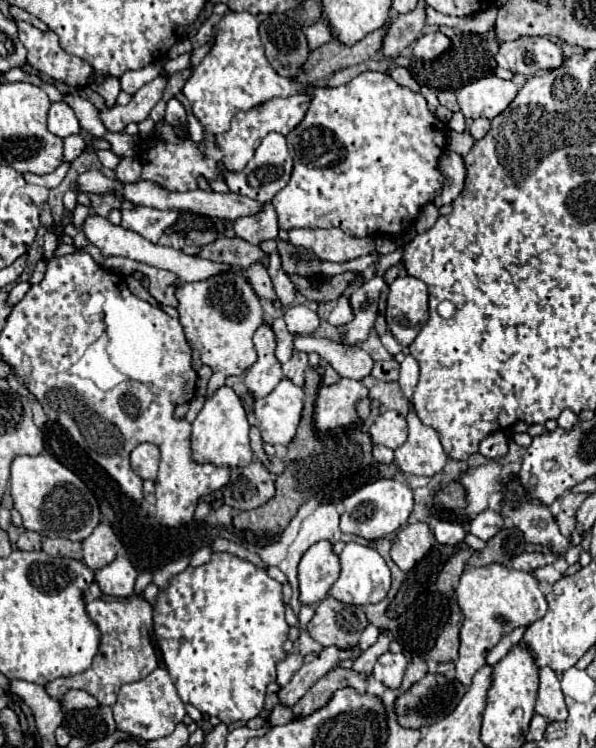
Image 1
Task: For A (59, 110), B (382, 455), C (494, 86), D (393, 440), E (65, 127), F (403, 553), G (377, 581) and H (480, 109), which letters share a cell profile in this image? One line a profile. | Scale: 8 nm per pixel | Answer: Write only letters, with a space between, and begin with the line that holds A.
A E
B
C H
D
F
G

